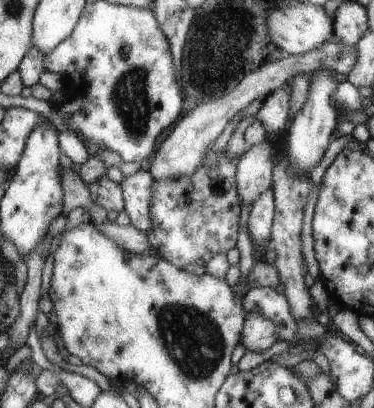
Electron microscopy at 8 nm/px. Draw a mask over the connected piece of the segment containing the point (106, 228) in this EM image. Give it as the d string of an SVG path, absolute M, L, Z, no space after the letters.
M104 221L97 224L104 236L113 240L118 246L131 253L144 253L145 255L156 255L155 251L149 246L146 234L136 230L131 224L120 225L116 221Z

